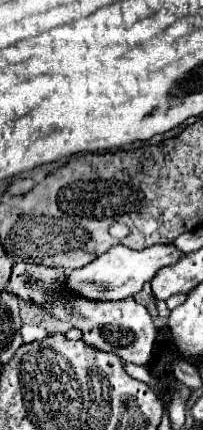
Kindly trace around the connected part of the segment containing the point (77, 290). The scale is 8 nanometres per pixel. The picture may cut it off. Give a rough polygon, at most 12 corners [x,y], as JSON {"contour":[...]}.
{"contour":[[124,245],[80,269],[62,289],[90,301],[134,297],[160,267],[176,263],[174,245],[142,251]]}

